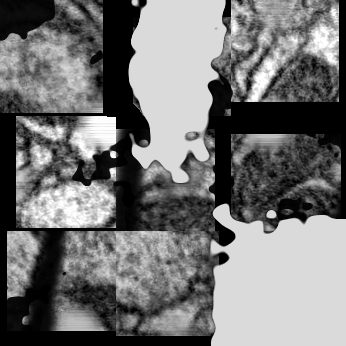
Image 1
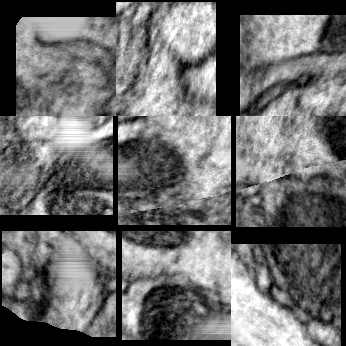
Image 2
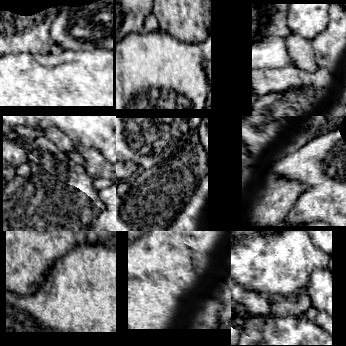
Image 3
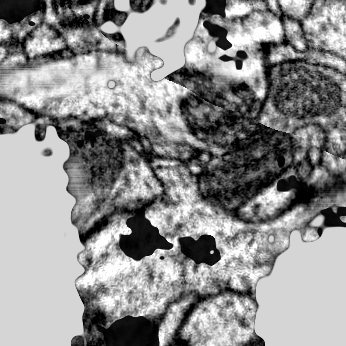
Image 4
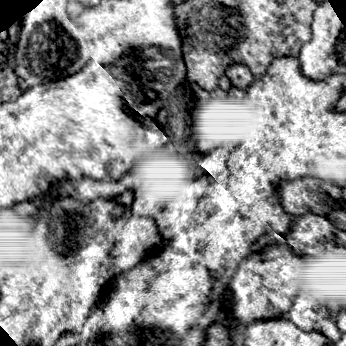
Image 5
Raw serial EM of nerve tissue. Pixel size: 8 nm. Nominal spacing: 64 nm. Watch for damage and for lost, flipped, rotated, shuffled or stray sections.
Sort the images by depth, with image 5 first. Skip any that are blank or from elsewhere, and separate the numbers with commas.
5, 4, 3, 2, 1

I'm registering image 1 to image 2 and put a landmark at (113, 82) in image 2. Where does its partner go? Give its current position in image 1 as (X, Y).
(75, 46)

